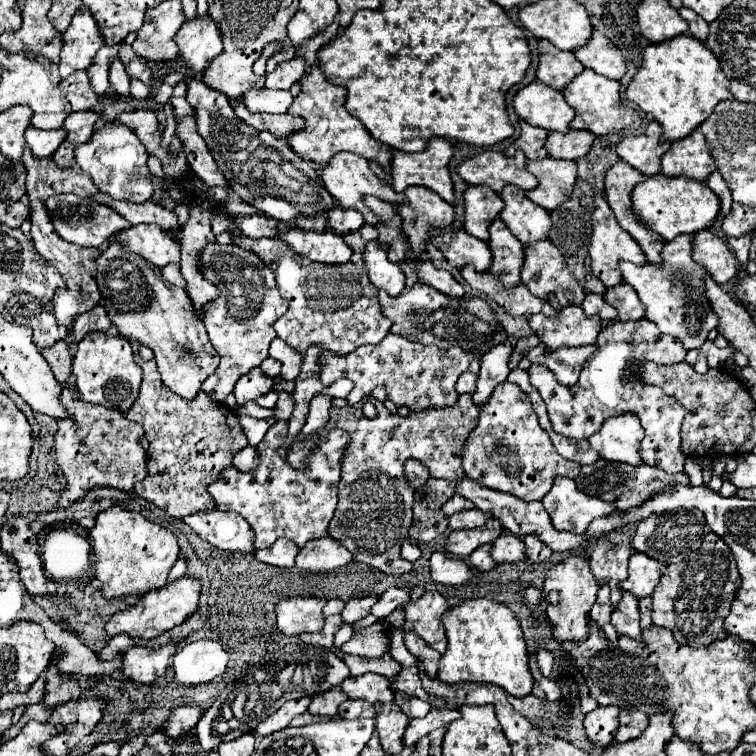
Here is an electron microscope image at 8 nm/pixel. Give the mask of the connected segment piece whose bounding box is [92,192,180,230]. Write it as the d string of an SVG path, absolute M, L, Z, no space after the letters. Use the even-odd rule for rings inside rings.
M96 192L92 198L100 204L108 204L114 212L120 212L120 216L124 216L132 226L136 226L136 224L158 224L158 226L168 228L168 230L180 230L176 214L172 210L160 208L152 200L146 200L144 204L132 204L132 202L126 202L126 200L112 200L104 192Z

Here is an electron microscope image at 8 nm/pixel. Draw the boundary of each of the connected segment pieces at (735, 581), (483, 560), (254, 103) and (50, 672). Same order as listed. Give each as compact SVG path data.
M710 532L704 538L702 548L696 550L690 558L682 560L680 564L666 566L660 584L652 592L654 600L652 622L656 626L668 628L680 644L696 648L706 646L716 638L726 636L722 622L728 616L738 586L740 586L740 574L732 550L724 540L716 538L716 534Z
M484 544L484 546L476 548L476 552L470 554L470 564L476 566L478 570L492 570L496 562L492 560L490 550L492 550L492 544Z
M250 90L244 94L244 102L250 112L268 112L268 114L284 114L292 104L292 94L284 90Z
M50 666L46 670L46 698L44 698L44 702L48 708L58 706L68 700L76 700L78 696L80 696L80 686L74 676L70 676L68 682L62 682L58 668Z

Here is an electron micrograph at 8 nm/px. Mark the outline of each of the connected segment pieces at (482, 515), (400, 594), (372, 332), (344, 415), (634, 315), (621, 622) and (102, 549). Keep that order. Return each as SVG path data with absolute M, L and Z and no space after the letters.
M476 508L468 510L468 512L456 512L448 518L448 524L452 530L464 530L464 528L476 528L482 526L490 516L486 512L480 512Z
M388 588L382 596L378 596L376 604L372 606L372 614L376 618L386 618L398 604L408 600L408 588Z
M234 238L234 244L238 244L240 248L246 248L246 250L252 250L252 242L256 242L256 254L260 256L260 260L276 274L276 284L278 284L280 296L284 300L288 300L288 304L290 304L286 314L280 320L276 320L276 324L274 324L276 334L288 346L292 346L298 352L304 352L310 344L316 342L322 346L322 350L332 350L336 354L348 354L362 344L378 344L388 334L392 322L382 316L380 304L378 304L378 288L372 286L372 282L368 280L368 274L364 270L358 270L352 262L346 262L346 264L312 262L312 260L292 252L292 248L288 248L288 244L284 244L280 238L260 238L260 240Z
M462 394L458 402L452 408L440 408L440 410L426 410L420 412L420 416L398 416L390 414L386 406L368 396L366 402L372 402L376 406L376 418L368 420L362 414L362 404L356 406L344 406L344 408L330 408L330 420L322 432L330 432L334 428L340 428L348 432L350 442L348 448L344 448L344 460L342 460L342 476L338 484L338 506L334 512L334 518L328 526L328 534L334 540L340 540L340 544L346 544L346 548L352 552L354 562L368 562L370 566L386 572L386 574L406 574L412 570L412 564L406 562L400 556L400 546L404 538L408 536L408 530L412 526L412 488L404 478L404 462L408 458L416 458L424 462L430 470L432 476L436 478L446 478L446 480L460 480L464 476L462 462L460 462L460 452L462 452L462 442L470 434L470 430L476 426L476 418L480 414L480 406L472 402L470 394Z
M622 282L604 292L604 300L618 310L618 320L640 320L644 318L644 306L640 304L636 290Z
M622 590L622 600L618 608L612 612L612 626L616 628L618 634L626 634L632 640L640 640L640 618L638 618L638 600L632 596L632 592Z
M110 506L96 516L90 538L94 554L94 576L100 580L100 592L106 600L142 596L152 588L162 588L180 554L176 536L170 530L146 520L138 512L130 512L120 506Z

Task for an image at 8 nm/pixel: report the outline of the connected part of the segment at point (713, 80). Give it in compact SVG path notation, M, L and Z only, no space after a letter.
M680 34L660 44L646 46L642 64L626 88L626 98L662 126L662 140L674 142L696 130L720 100L730 100L730 82L716 56L700 40Z

